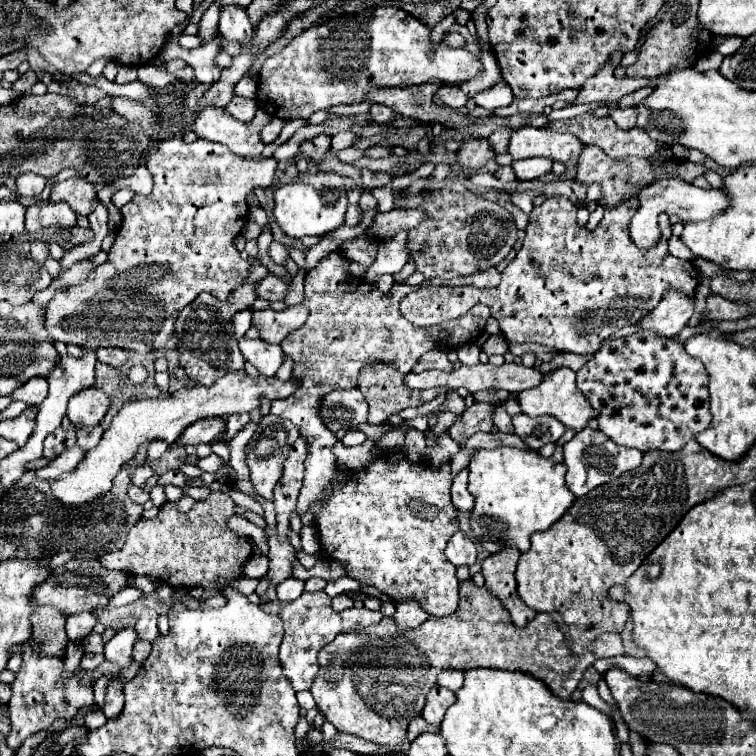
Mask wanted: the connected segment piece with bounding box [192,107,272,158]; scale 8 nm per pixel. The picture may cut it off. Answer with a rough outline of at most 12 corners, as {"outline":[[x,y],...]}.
{"outline":[[206,108],[192,130],[220,142],[232,154],[256,158],[258,132],[272,116],[258,108],[249,123],[232,120],[224,108]]}

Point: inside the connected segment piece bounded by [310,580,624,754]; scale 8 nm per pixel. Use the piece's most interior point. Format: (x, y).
(371, 685)

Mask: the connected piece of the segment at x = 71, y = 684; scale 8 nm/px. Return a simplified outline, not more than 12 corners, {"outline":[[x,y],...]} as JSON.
{"outline":[[30,642],[8,702],[18,750],[28,736],[94,706],[64,658],[38,656]]}

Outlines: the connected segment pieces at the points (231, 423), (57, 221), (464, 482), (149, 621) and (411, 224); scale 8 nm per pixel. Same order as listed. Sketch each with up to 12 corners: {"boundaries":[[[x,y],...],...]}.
{"boundaries":[[[249,413],[232,414],[226,420],[226,440],[234,438],[249,421]],[[64,202],[32,204],[26,230],[74,228],[76,214]],[[468,468],[452,480],[452,502],[458,510],[472,510]],[[144,610],[136,624],[138,640],[154,642],[160,632],[158,614]],[[422,208],[376,214],[368,236],[392,238],[426,220]]]}

